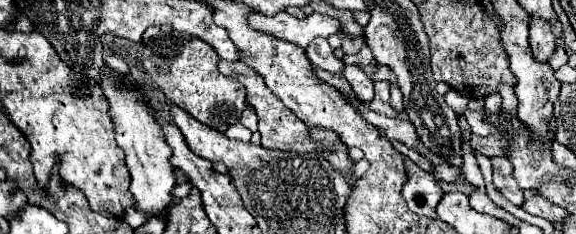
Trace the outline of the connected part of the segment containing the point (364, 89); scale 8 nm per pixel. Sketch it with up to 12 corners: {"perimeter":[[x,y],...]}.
{"perimeter":[[345,65],[343,77],[365,103],[373,101],[373,81],[357,65]]}

